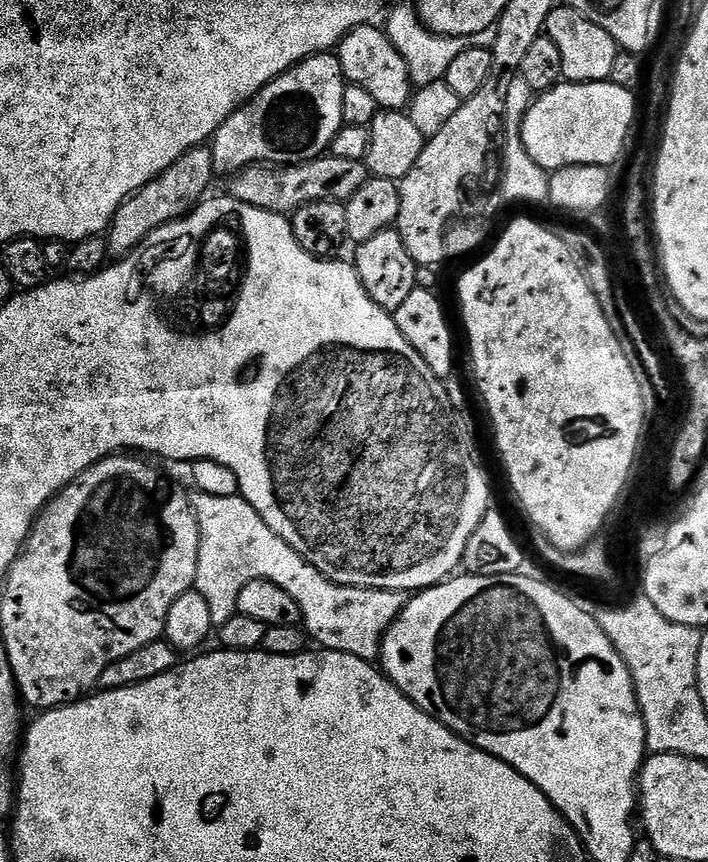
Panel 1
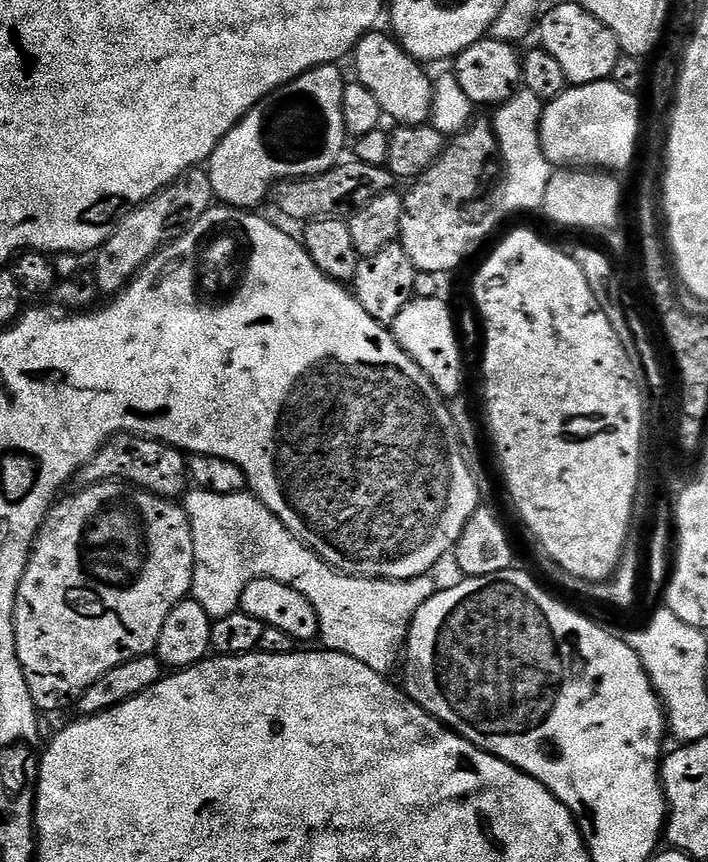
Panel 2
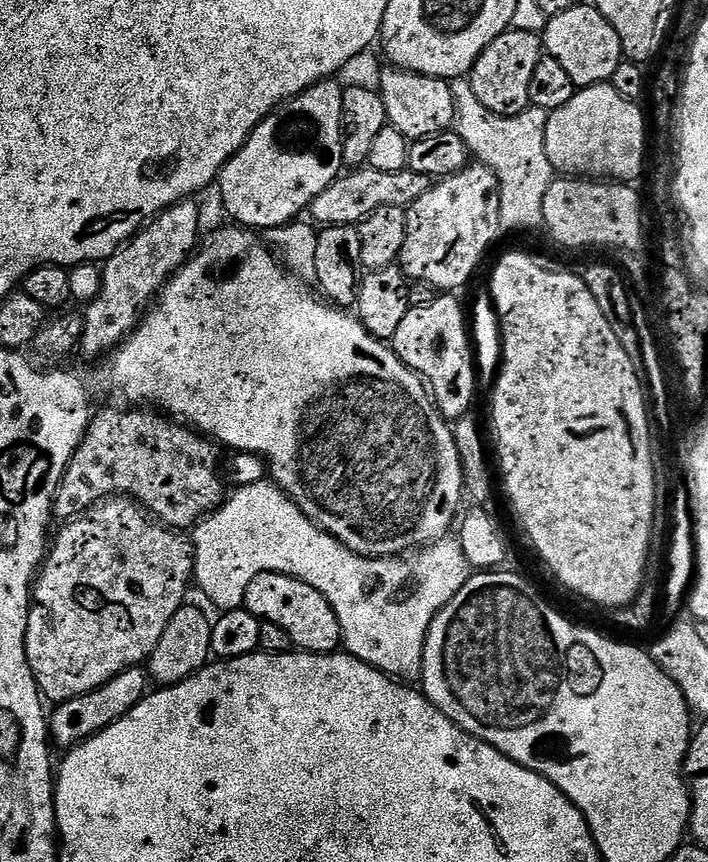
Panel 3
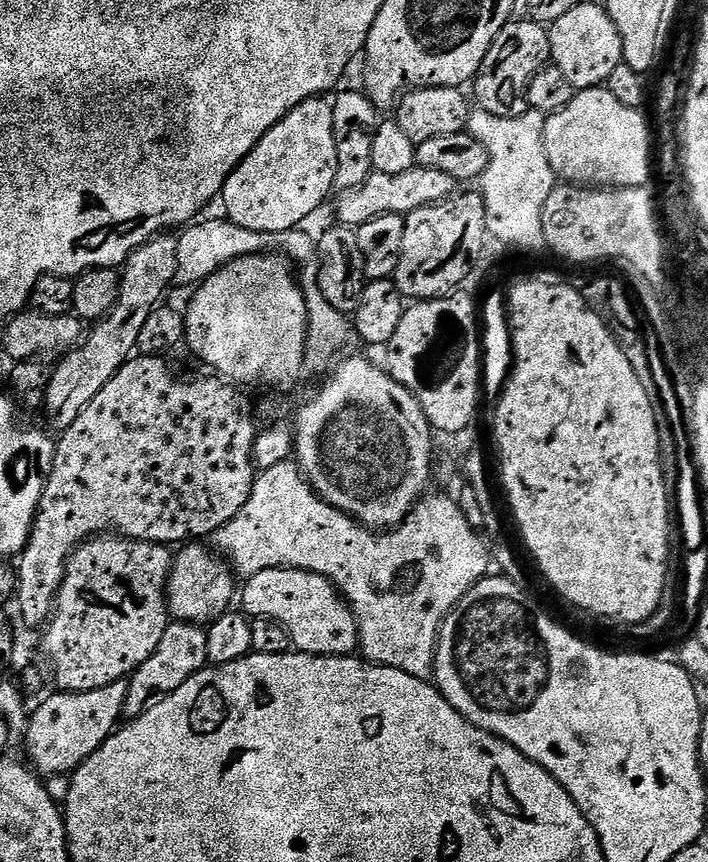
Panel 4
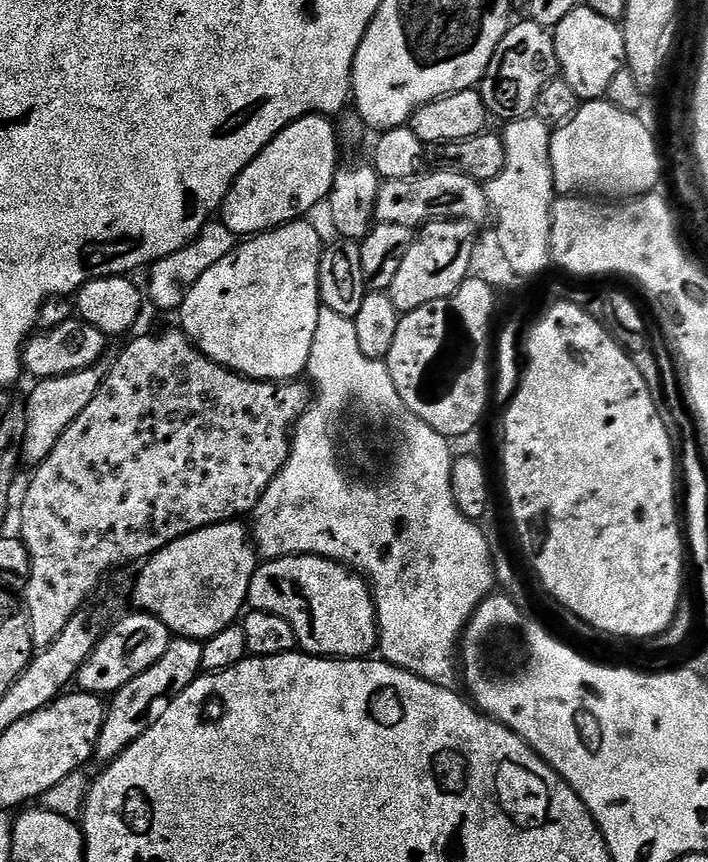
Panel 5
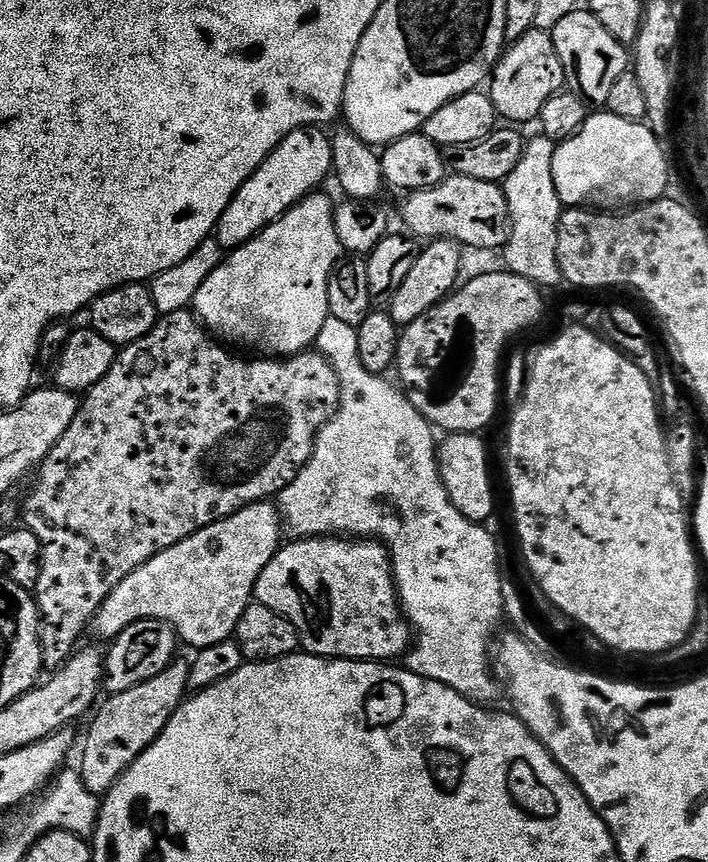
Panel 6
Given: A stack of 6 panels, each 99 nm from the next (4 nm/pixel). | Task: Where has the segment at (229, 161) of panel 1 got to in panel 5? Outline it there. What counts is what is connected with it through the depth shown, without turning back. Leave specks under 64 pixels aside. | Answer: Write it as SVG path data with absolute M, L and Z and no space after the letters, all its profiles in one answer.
M304 116L286 126L286 130L279 132L230 186L224 199L222 223L237 238L251 238L268 232L271 228L281 228L283 224L291 224L293 220L307 217L307 212L314 211L319 204L321 207L332 193L332 183L336 177L336 140L338 141L337 125L327 116Z

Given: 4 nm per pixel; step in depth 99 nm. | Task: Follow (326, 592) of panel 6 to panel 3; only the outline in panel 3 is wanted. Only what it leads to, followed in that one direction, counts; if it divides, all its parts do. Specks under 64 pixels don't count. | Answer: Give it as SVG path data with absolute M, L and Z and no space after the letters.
M263 572L246 586L244 609L262 622L282 626L290 634L293 645L301 652L332 654L341 647L338 618L332 607L314 586L306 586L298 578L283 576L277 572Z

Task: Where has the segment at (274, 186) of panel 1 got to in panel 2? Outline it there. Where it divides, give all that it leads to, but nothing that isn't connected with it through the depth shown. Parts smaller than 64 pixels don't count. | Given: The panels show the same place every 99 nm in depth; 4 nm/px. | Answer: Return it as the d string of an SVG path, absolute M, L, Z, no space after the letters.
M353 159L352 164L341 162L328 172L317 176L305 176L281 183L275 189L276 208L284 216L299 222L347 218L362 206L374 202L382 194L393 191L394 177L387 167L379 168Z

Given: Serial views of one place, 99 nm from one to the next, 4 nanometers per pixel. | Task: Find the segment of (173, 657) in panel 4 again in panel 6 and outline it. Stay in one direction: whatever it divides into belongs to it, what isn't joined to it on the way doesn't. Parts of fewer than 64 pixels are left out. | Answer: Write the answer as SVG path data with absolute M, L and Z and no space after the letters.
M174 662L162 670L162 674L154 674L154 678L138 686L130 686L130 690L111 693L108 701L95 709L94 715L87 721L88 733L84 736L84 749L80 752L78 765L82 782L86 782L86 790L103 797L112 789L114 782L118 782L120 775L162 734L190 692L189 665L180 663Z

